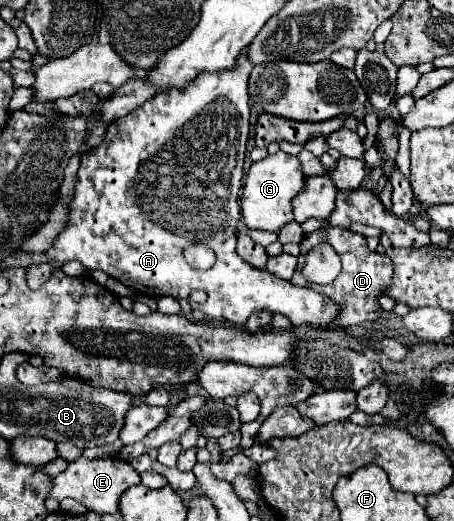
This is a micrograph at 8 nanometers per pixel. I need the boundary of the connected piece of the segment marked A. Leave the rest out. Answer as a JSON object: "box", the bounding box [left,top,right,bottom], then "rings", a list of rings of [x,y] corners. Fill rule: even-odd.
{"box":[45,50,341,330],"rings":[[[245,50],[237,62],[233,72],[203,74],[181,92],[165,92],[143,102],[129,116],[111,122],[99,146],[81,152],[75,190],[67,204],[67,224],[45,250],[45,256],[49,264],[77,260],[87,270],[101,270],[137,294],[151,298],[171,296],[175,300],[189,300],[193,290],[203,290],[207,300],[203,304],[193,302],[191,308],[201,310],[209,318],[227,320],[237,328],[243,328],[251,314],[267,310],[269,314],[283,314],[295,328],[339,330],[337,320],[341,306],[337,302],[307,286],[295,286],[289,280],[273,276],[271,272],[265,272],[265,268],[253,268],[235,250],[241,220],[239,198],[243,188],[243,158],[249,138],[247,78],[251,64]],[[193,242],[203,242],[215,252],[215,264],[205,272],[195,270],[183,258],[185,248]]]}

